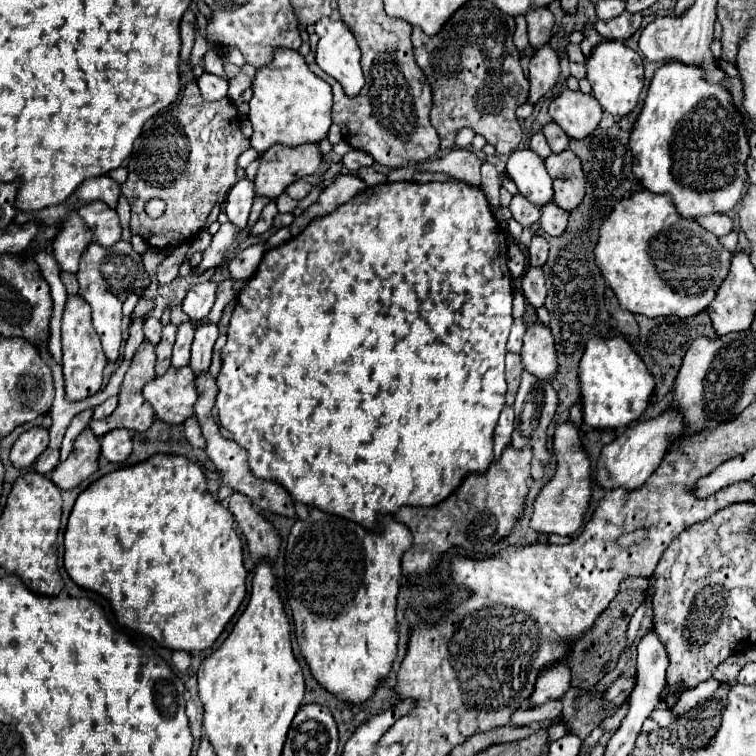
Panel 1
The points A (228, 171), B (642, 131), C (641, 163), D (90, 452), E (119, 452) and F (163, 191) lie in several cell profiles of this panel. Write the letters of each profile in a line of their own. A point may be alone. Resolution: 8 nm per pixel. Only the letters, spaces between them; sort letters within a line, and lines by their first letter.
A F
B C
D
E

